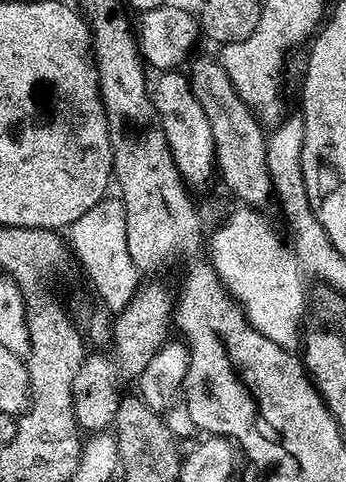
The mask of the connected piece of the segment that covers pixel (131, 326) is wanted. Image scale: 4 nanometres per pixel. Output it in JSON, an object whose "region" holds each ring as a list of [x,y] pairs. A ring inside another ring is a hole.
{"region":[[[142,282],[127,306],[116,312],[111,323],[111,346],[98,350],[101,351],[98,355],[86,354],[85,363],[75,377],[73,408],[77,426],[82,432],[99,433],[112,424],[123,398],[121,386],[128,379],[137,381],[147,363],[170,338],[169,327],[171,331],[174,306],[175,295],[172,290],[169,292],[161,283]]]}

